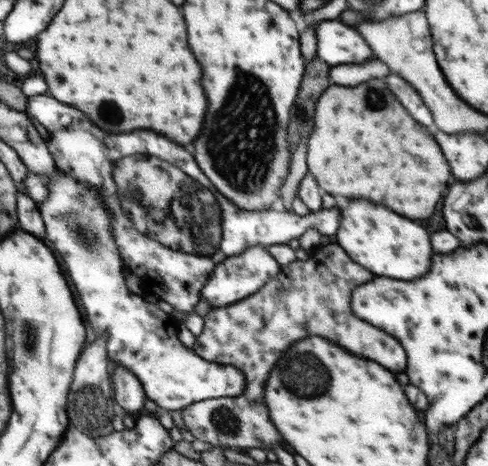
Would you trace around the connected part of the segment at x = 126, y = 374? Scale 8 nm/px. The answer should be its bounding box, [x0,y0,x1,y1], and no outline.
[115,365,147,417]

